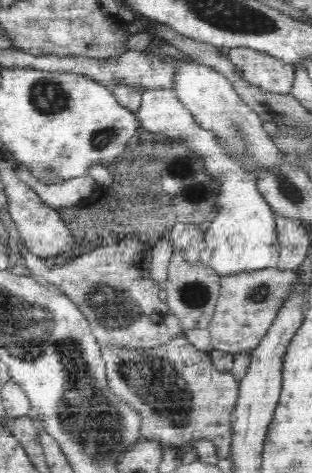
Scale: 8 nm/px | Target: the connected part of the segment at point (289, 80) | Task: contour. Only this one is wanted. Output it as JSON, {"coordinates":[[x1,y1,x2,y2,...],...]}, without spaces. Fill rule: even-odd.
{"coordinates":[[247,47,230,48,227,59,241,73,242,80,246,80,250,85,268,93,290,94,296,72,294,64]]}

